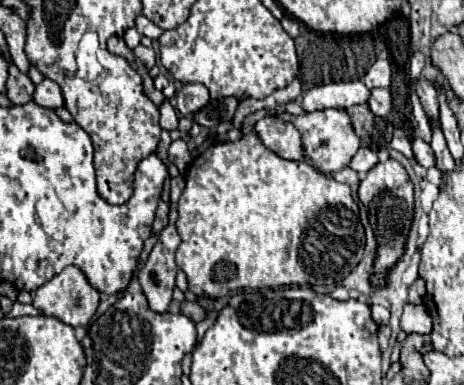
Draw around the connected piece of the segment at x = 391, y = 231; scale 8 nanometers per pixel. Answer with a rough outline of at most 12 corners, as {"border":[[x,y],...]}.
{"border":[[397,160],[373,166],[359,200],[377,256],[369,282],[387,284],[413,224],[413,182]]}

